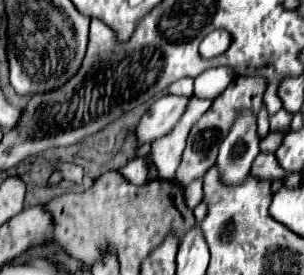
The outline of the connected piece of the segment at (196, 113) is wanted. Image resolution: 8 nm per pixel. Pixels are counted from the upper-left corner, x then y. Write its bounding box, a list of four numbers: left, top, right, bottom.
[151,99,213,179]

